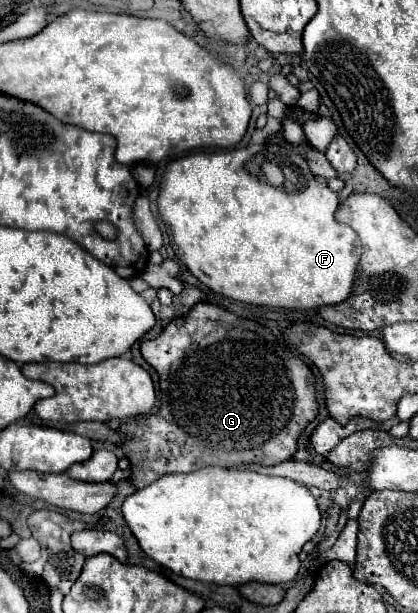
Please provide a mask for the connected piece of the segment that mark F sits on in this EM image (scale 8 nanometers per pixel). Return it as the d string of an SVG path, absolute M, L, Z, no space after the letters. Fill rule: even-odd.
M249 145L245 149L231 149L231 151L219 151L219 153L193 153L187 157L179 157L167 165L167 171L161 181L159 191L159 213L167 227L166 233L179 261L187 265L187 269L204 285L215 293L221 293L229 299L253 303L253 305L265 305L265 307L281 307L281 309L293 309L293 311L309 311L323 305L337 305L343 303L351 291L357 277L357 263L361 259L361 243L355 231L335 219L335 211L339 207L339 195L331 191L325 183L319 183L315 175L309 171L307 161L295 153L293 149L285 149L281 145ZM269 179L279 179L279 185L267 183Z

